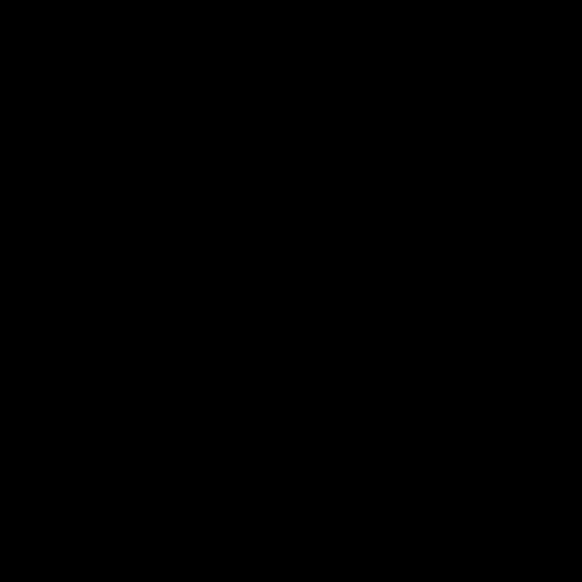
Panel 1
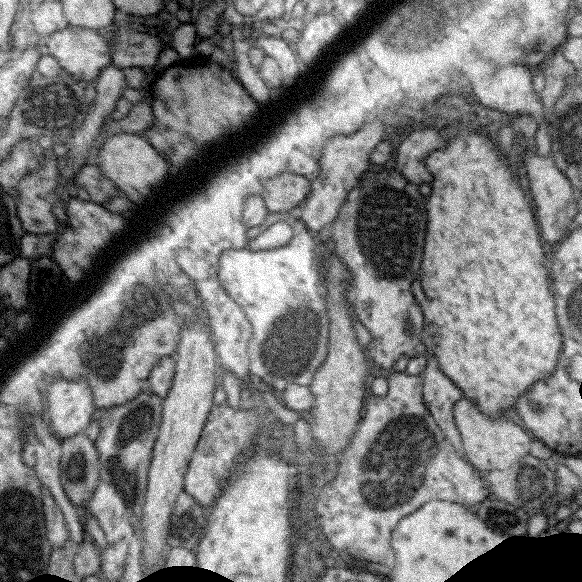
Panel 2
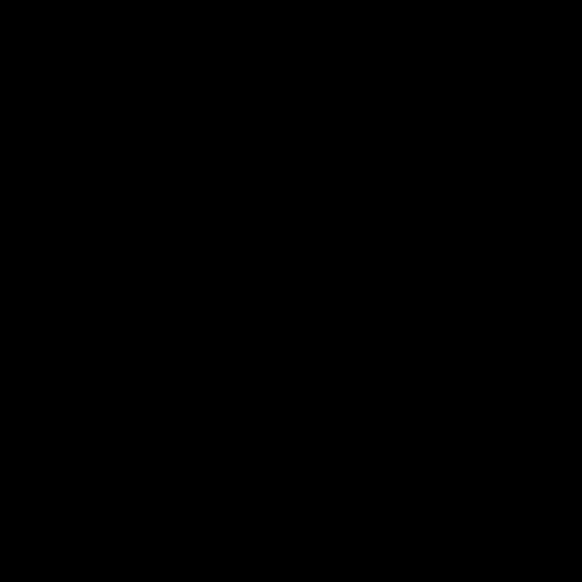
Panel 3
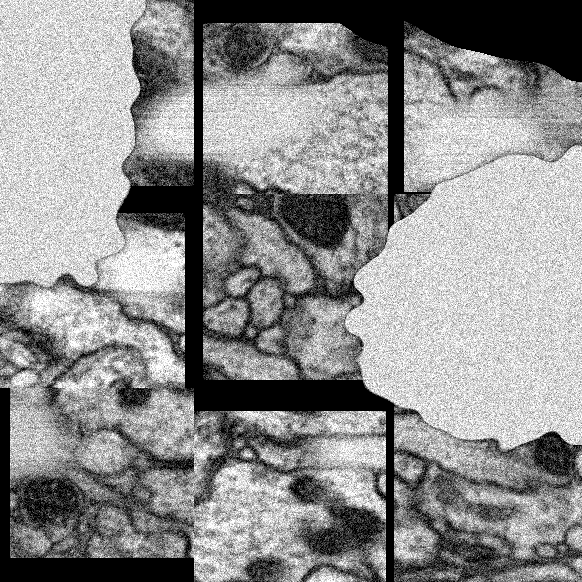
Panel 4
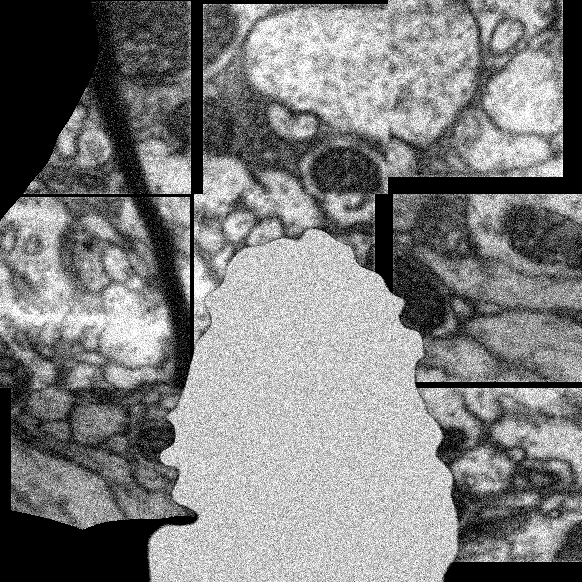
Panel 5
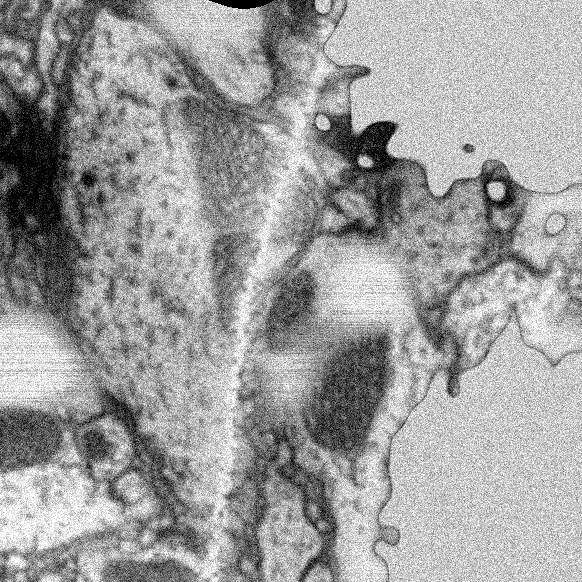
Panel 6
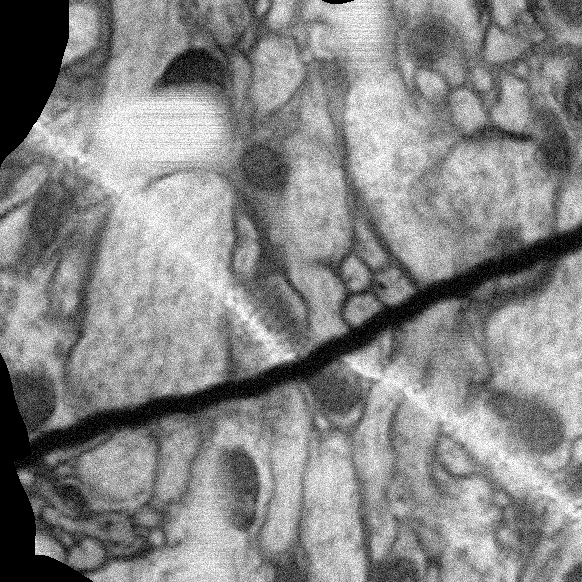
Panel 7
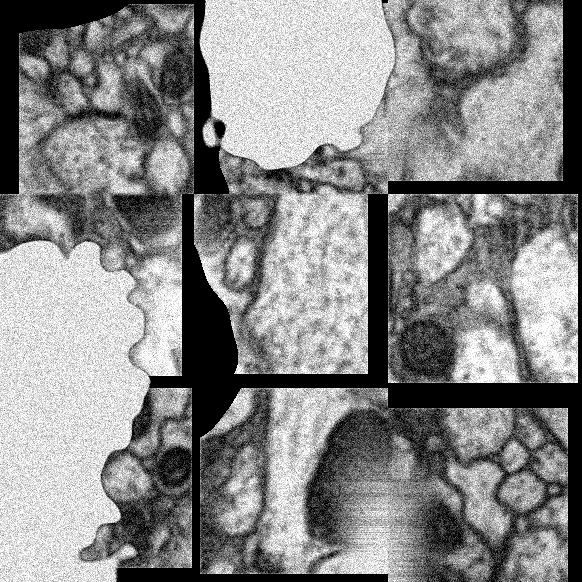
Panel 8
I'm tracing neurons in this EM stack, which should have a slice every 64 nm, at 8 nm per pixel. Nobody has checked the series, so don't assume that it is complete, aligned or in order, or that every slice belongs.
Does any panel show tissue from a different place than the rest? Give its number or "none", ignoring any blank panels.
6

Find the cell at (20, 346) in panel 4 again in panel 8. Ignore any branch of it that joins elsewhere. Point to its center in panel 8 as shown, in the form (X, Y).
(34, 66)

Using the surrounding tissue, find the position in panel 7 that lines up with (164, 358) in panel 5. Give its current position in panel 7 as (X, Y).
(524, 136)

